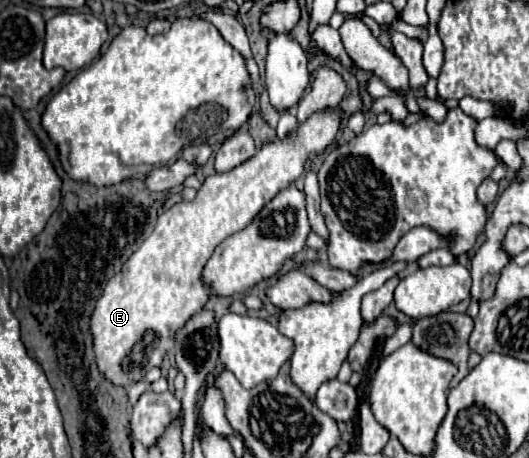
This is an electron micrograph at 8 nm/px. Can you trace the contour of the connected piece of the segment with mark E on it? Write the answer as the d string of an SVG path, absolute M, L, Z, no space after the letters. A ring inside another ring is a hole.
M337 110L313 114L285 140L265 144L241 166L207 178L195 200L179 202L159 216L153 234L107 282L89 318L97 368L111 384L135 384L151 368L161 366L165 354L175 346L175 334L209 298L199 276L215 246L243 230L279 190L303 174L305 158L323 152L335 140L339 120Z

